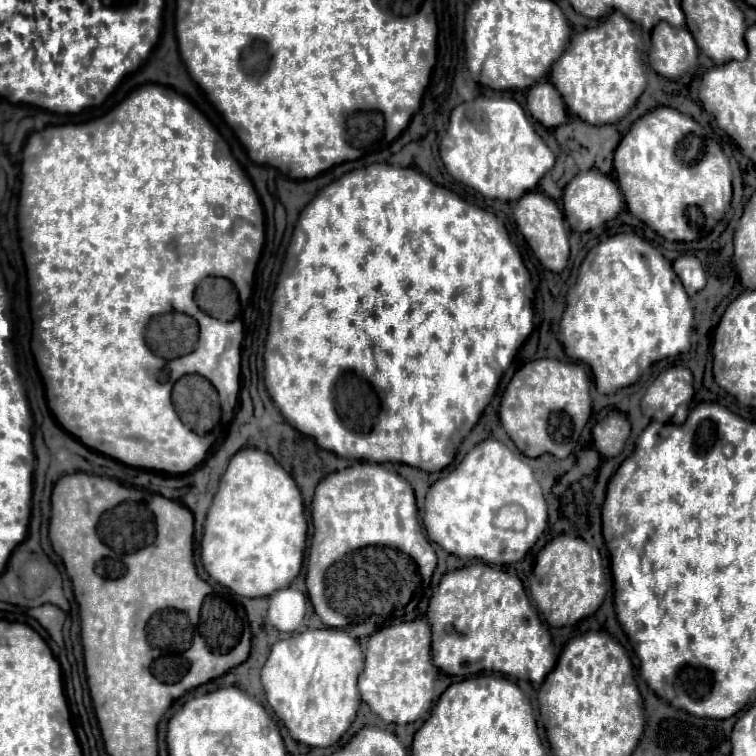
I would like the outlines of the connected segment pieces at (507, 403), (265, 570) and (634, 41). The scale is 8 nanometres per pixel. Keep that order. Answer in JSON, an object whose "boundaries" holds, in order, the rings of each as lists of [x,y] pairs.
{"boundaries":[[[[558,359],[528,361],[518,369],[506,387],[500,405],[500,423],[526,457],[540,457],[550,453],[564,459],[572,453],[584,425],[590,419],[592,399],[588,377],[576,363],[562,363]]],[[[240,449],[228,463],[228,469],[224,471],[222,479],[220,479],[220,487],[214,495],[214,503],[212,507],[208,509],[208,515],[206,515],[206,523],[204,523],[204,537],[202,537],[202,565],[206,569],[206,573],[218,581],[220,585],[228,587],[230,591],[242,595],[242,597],[266,597],[266,595],[272,595],[274,591],[278,589],[284,589],[288,587],[288,583],[292,583],[292,579],[300,573],[300,567],[302,567],[302,555],[304,555],[304,547],[306,547],[306,519],[304,519],[304,509],[302,509],[302,495],[300,495],[300,489],[296,487],[296,483],[292,481],[292,477],[274,461],[274,457],[270,453],[264,453],[264,451],[258,451],[258,449]]],[[[614,11],[612,15],[608,15],[608,19],[602,25],[575,33],[564,51],[564,55],[552,65],[550,81],[556,85],[568,111],[578,115],[582,121],[586,121],[590,125],[616,123],[632,109],[632,105],[638,101],[638,97],[646,89],[646,73],[642,69],[642,60],[637,49],[638,42],[641,41],[640,30],[637,26],[632,25],[635,24],[630,19],[622,13]]]]}

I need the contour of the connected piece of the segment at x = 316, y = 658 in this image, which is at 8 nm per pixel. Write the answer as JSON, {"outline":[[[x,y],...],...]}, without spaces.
{"outline":[[[308,629],[290,639],[282,639],[274,643],[270,657],[266,659],[260,677],[262,687],[266,691],[266,699],[278,719],[286,725],[290,737],[298,743],[310,747],[326,748],[338,743],[338,739],[352,725],[356,711],[360,707],[360,693],[356,679],[364,669],[364,655],[356,639],[346,635],[342,629]]]}

